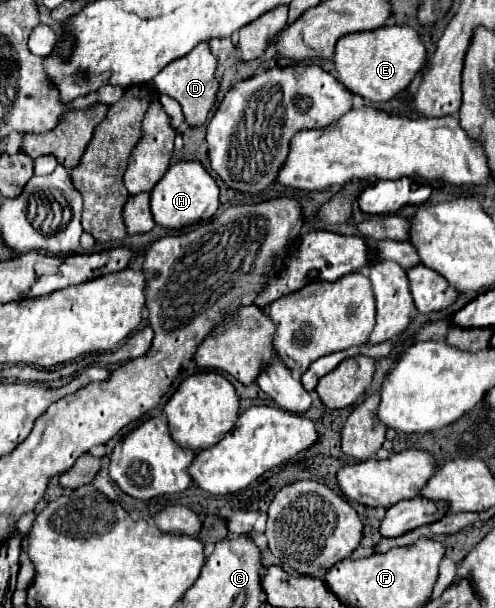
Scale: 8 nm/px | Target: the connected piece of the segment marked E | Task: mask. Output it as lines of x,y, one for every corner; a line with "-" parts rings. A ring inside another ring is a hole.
386,25
382,29
340,37
334,51
334,69
338,79
352,93
372,103
386,103
410,85
416,73
424,67
424,57
426,47
412,27

